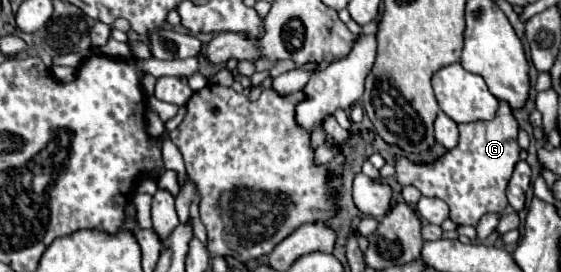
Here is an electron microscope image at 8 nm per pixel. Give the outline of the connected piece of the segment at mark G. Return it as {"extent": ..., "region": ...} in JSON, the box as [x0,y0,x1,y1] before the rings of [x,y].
{"extent":[397,102,519,226],"region":[[[507,102],[499,104],[497,116],[491,122],[459,124],[459,144],[431,166],[419,166],[407,158],[397,160],[397,180],[401,186],[415,186],[423,196],[441,198],[451,210],[455,224],[475,226],[483,214],[501,214],[507,208],[505,188],[519,160],[517,120]]]}

